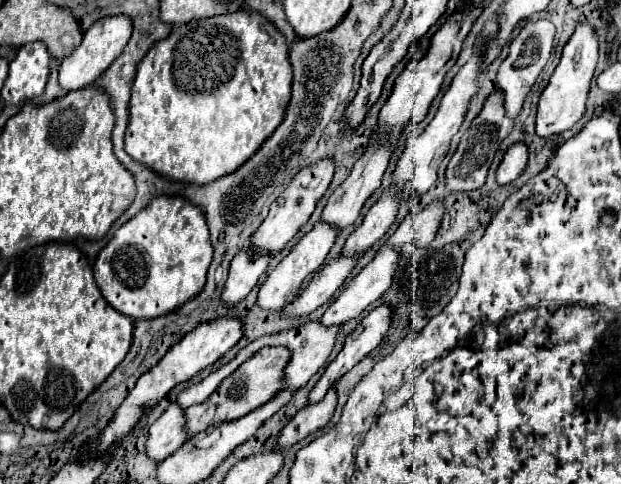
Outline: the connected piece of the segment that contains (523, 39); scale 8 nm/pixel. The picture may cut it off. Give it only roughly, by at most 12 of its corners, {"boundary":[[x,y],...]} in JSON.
{"boundary":[[532,20],[510,44],[496,74],[508,118],[552,50],[550,20]]}

